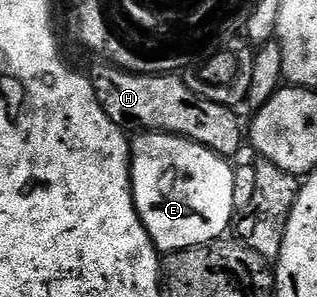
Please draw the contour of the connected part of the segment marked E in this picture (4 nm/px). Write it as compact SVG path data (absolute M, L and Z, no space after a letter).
M143 131L142 136L133 137L130 140L130 188L134 192L134 205L138 211L138 216L142 220L142 224L146 227L146 232L154 241L155 248L163 253L178 252L181 248L195 248L201 244L211 244L213 240L225 237L227 235L226 227L231 227L232 221L236 216L236 209L232 202L232 182L234 181L234 168L231 161L225 156L218 156L212 150L208 150L204 146L200 146L191 140L185 140L182 136L174 136L171 132L151 132Z

